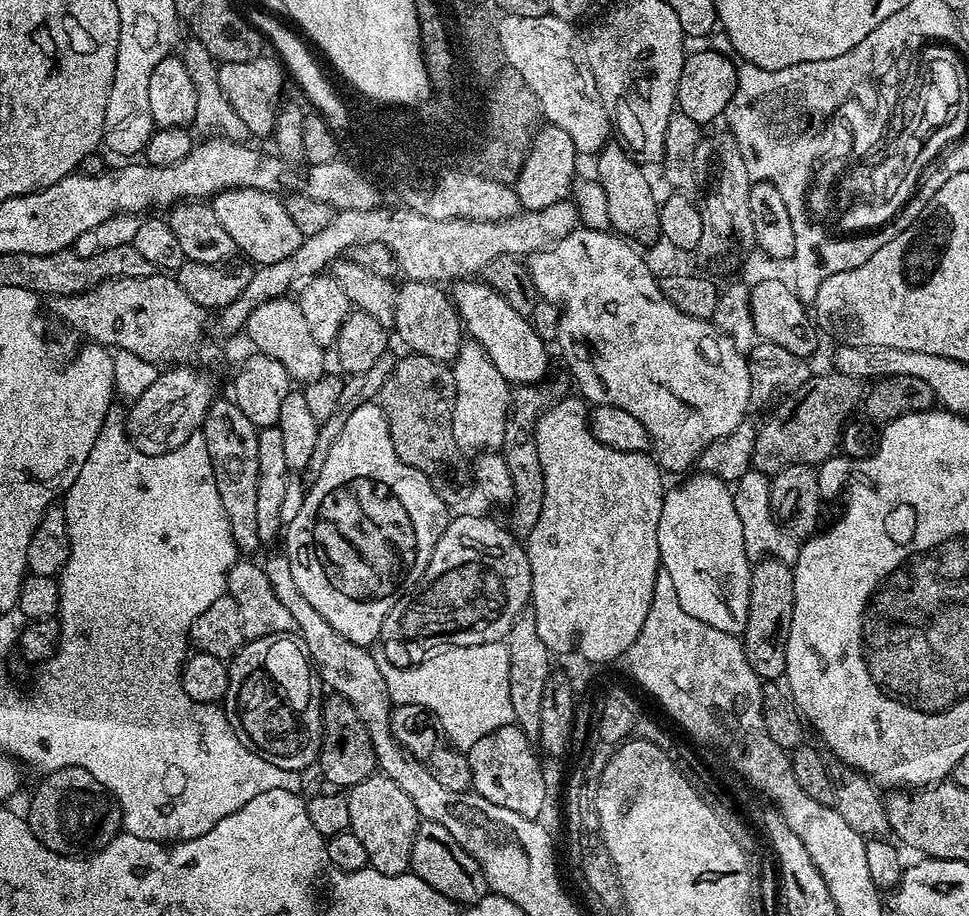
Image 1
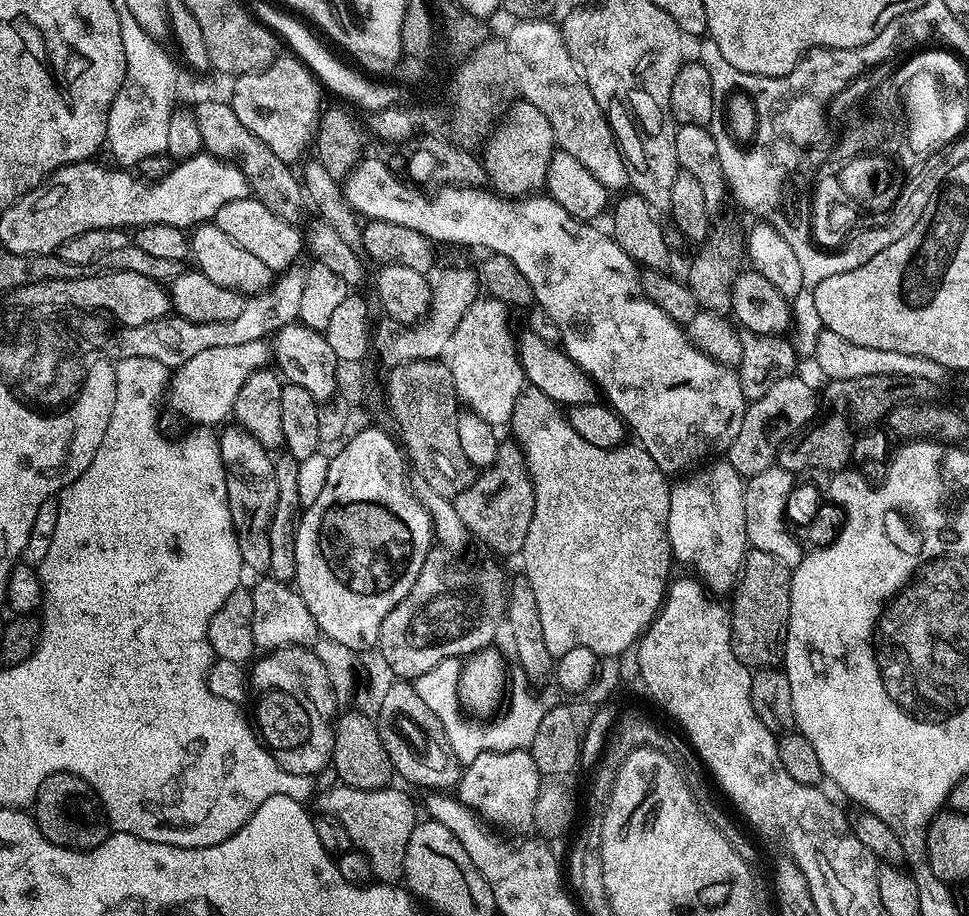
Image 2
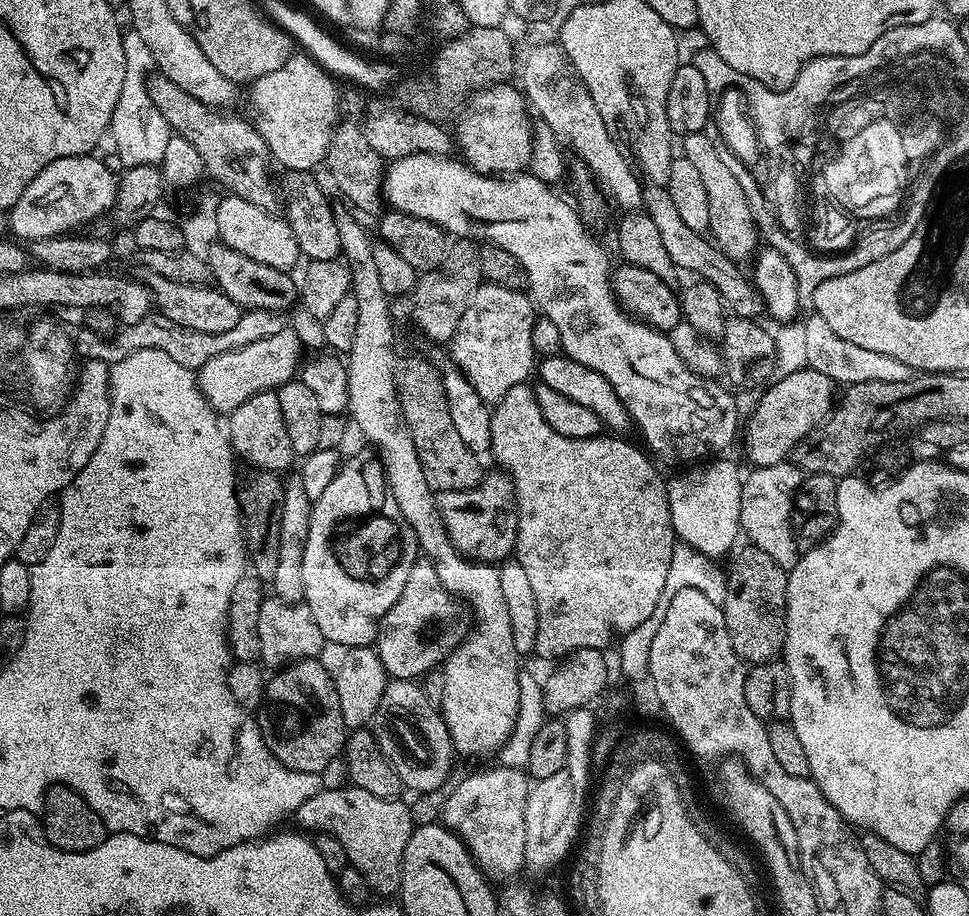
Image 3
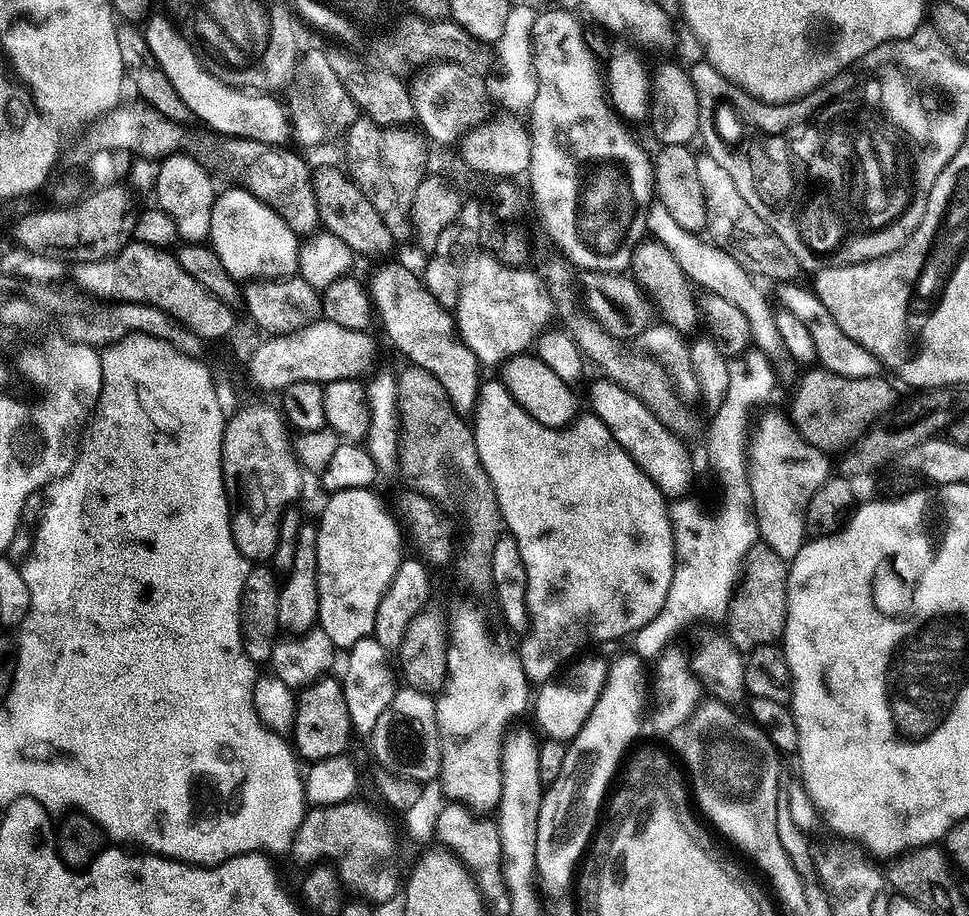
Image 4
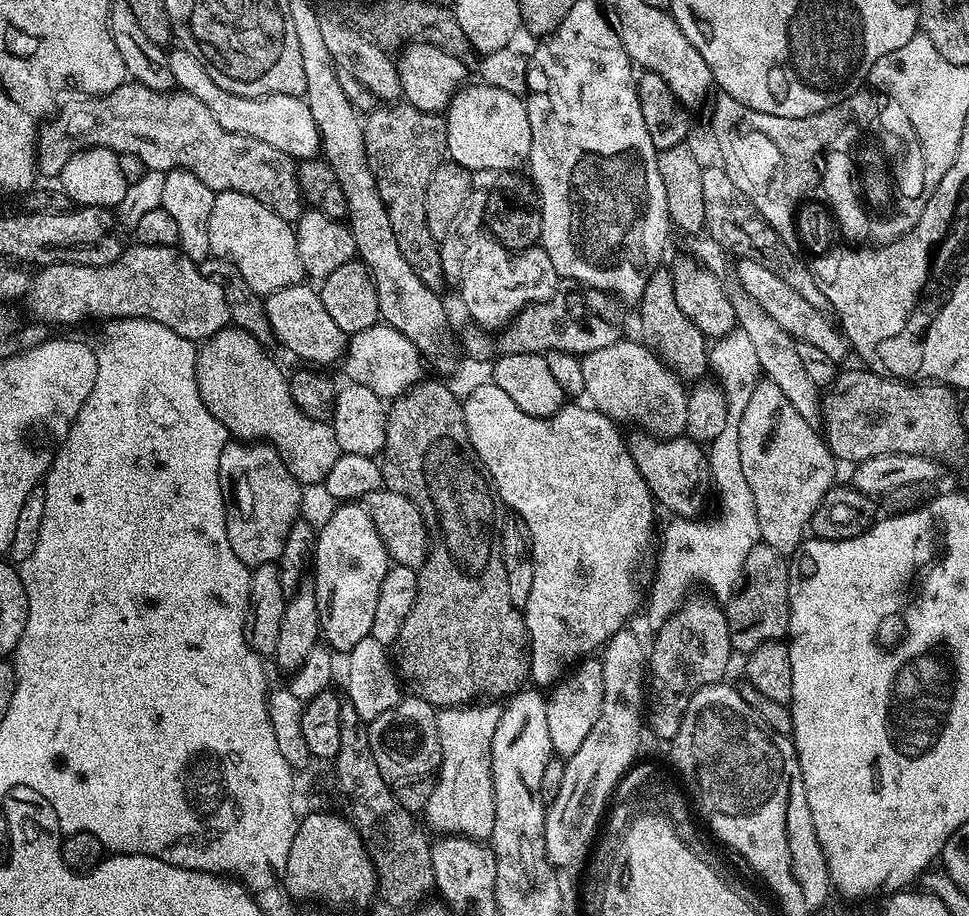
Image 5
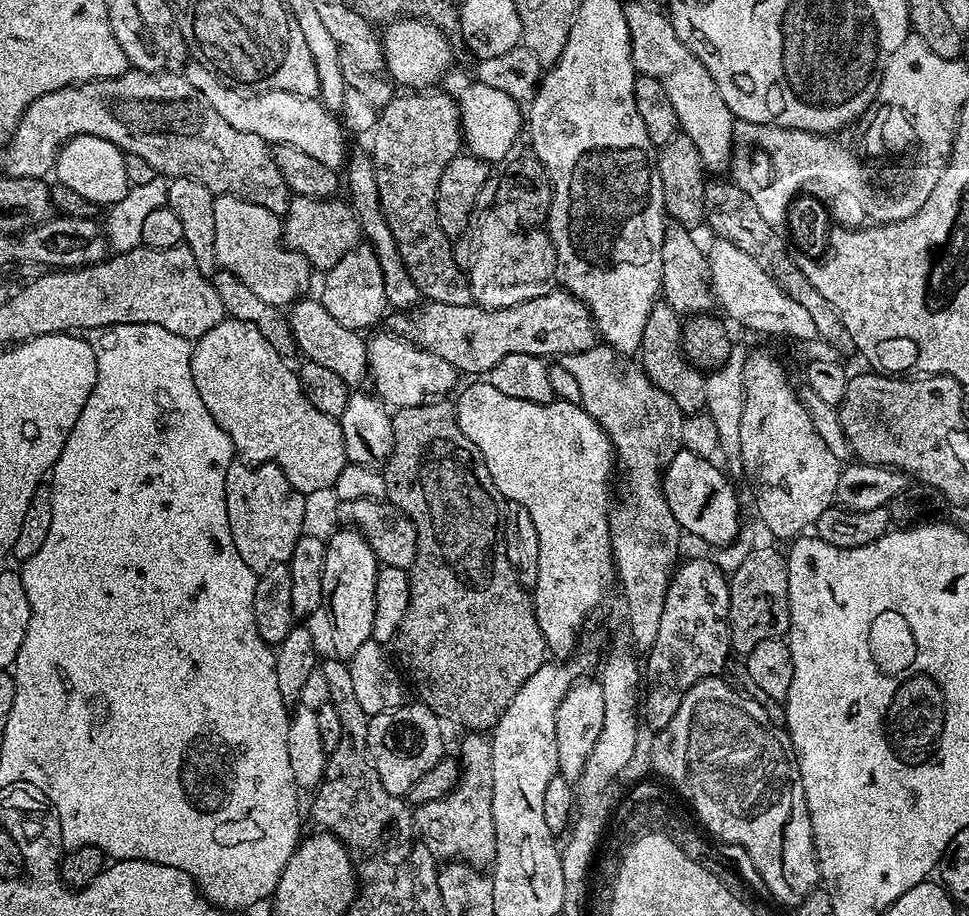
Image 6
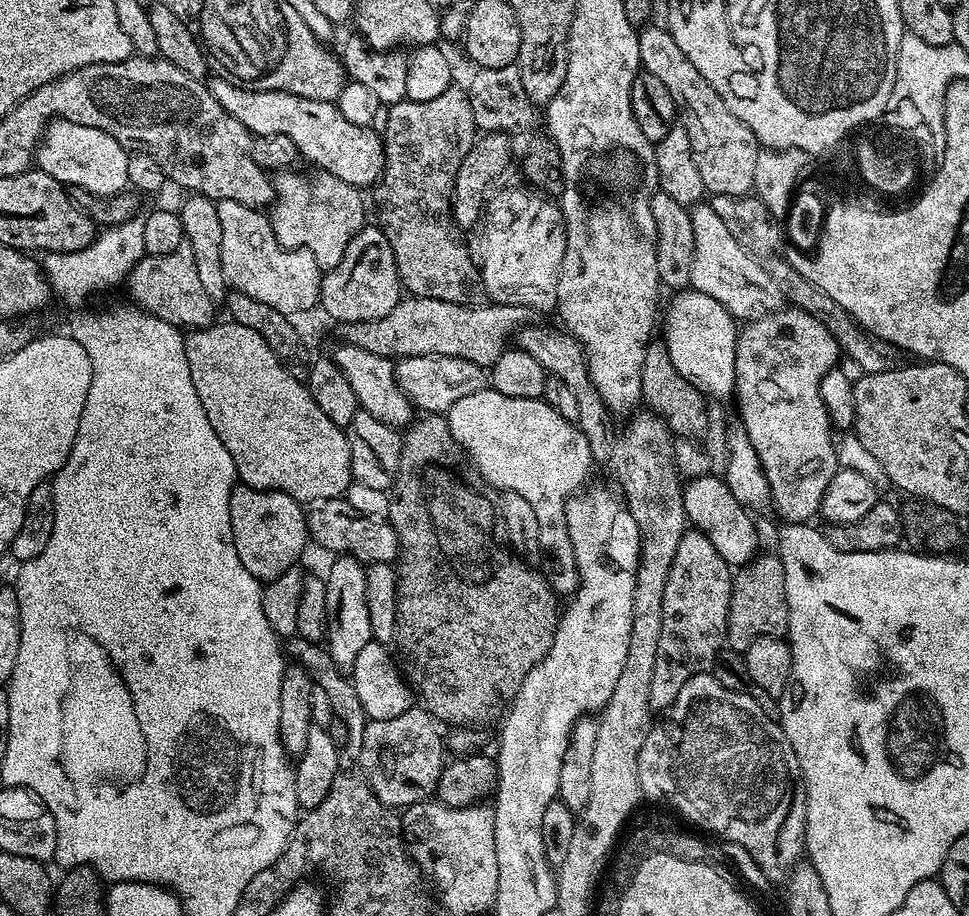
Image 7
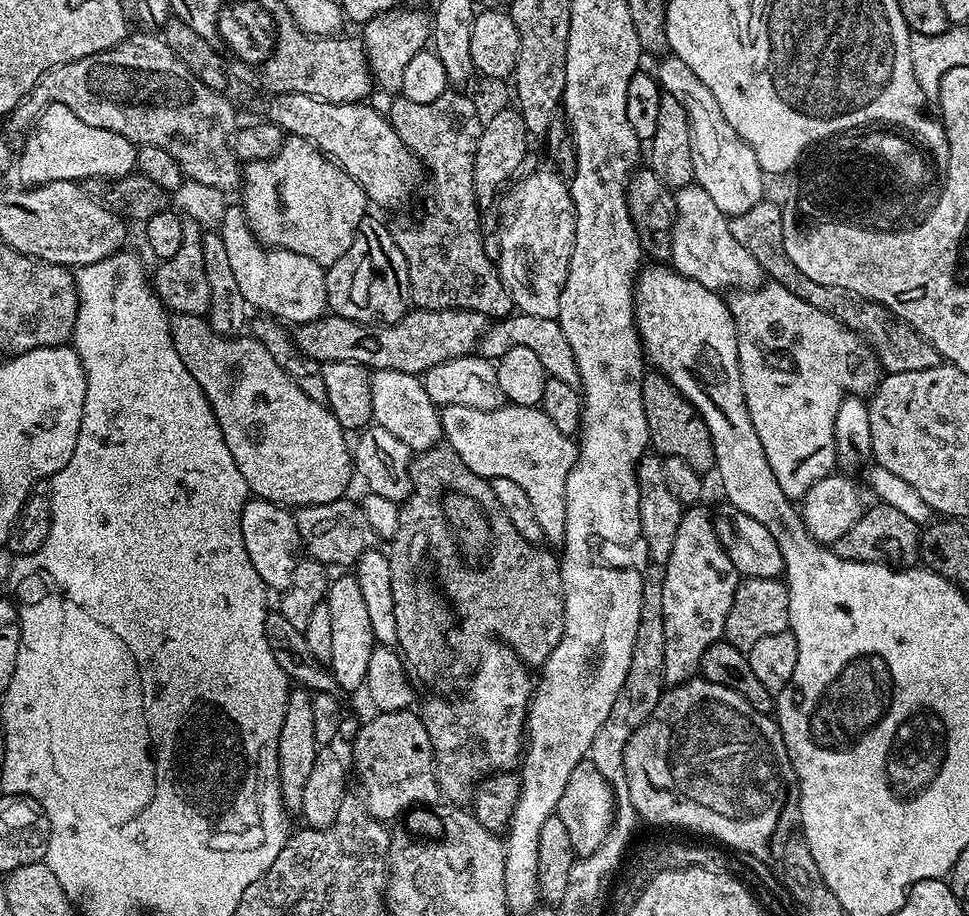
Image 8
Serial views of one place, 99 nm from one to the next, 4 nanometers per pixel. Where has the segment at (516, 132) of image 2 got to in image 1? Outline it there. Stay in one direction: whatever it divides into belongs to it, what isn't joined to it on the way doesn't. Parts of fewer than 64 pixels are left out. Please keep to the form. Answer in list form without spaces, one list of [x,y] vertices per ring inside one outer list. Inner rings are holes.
[[[545,123],[537,127],[529,145],[528,152],[520,173],[514,183],[514,195],[517,205],[525,212],[542,210],[546,206],[554,206],[554,202],[569,199],[577,179],[576,159],[578,153],[570,134],[566,130],[558,130],[558,126]]]

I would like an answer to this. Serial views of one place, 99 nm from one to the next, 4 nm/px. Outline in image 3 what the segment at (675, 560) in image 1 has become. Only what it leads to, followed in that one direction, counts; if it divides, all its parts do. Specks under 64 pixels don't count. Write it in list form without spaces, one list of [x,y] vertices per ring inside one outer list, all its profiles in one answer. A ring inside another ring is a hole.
[[[716,458],[703,466],[681,471],[684,472],[681,476],[667,481],[672,528],[677,537],[683,543],[689,544],[694,551],[711,558],[721,558],[724,555],[727,557],[737,547],[736,539],[741,539],[742,536],[742,471],[740,472],[734,461],[720,459],[724,458]],[[704,466],[705,468],[700,468]],[[692,470],[693,472],[688,472]]]

